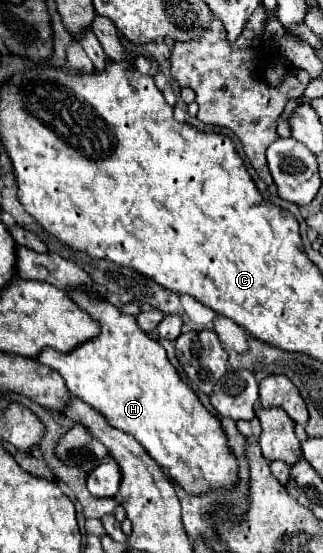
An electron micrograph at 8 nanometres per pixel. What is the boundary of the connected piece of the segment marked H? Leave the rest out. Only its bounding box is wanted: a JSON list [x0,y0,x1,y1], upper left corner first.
[36,289,238,495]

